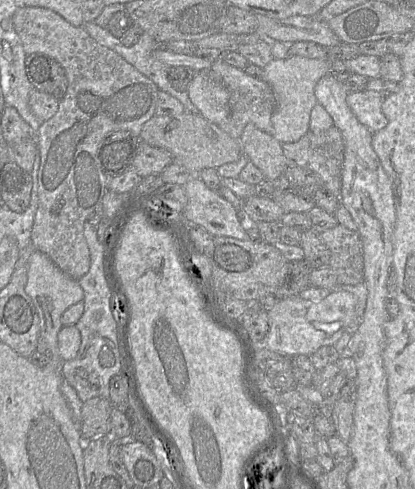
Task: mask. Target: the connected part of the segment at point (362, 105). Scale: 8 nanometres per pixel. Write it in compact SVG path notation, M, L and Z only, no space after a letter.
M363 90L349 92L346 102L358 121L372 133L375 133L388 124L388 120L382 111L385 98L376 91Z

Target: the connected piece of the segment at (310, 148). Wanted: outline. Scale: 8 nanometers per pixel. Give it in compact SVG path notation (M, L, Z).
M334 125L319 133L308 131L297 142L283 143L287 165L297 165L319 175L322 188L340 196L344 163L344 140Z

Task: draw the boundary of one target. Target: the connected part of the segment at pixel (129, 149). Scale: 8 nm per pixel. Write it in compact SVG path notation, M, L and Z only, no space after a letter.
M116 131L108 135L99 152L103 172L108 177L114 177L130 168L139 143L139 137L127 131Z

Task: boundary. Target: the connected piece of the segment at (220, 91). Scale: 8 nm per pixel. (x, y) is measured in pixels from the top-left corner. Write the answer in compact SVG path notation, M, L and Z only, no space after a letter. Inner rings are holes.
M208 71L196 72L187 92L200 115L209 122L219 125L228 118L229 93Z

